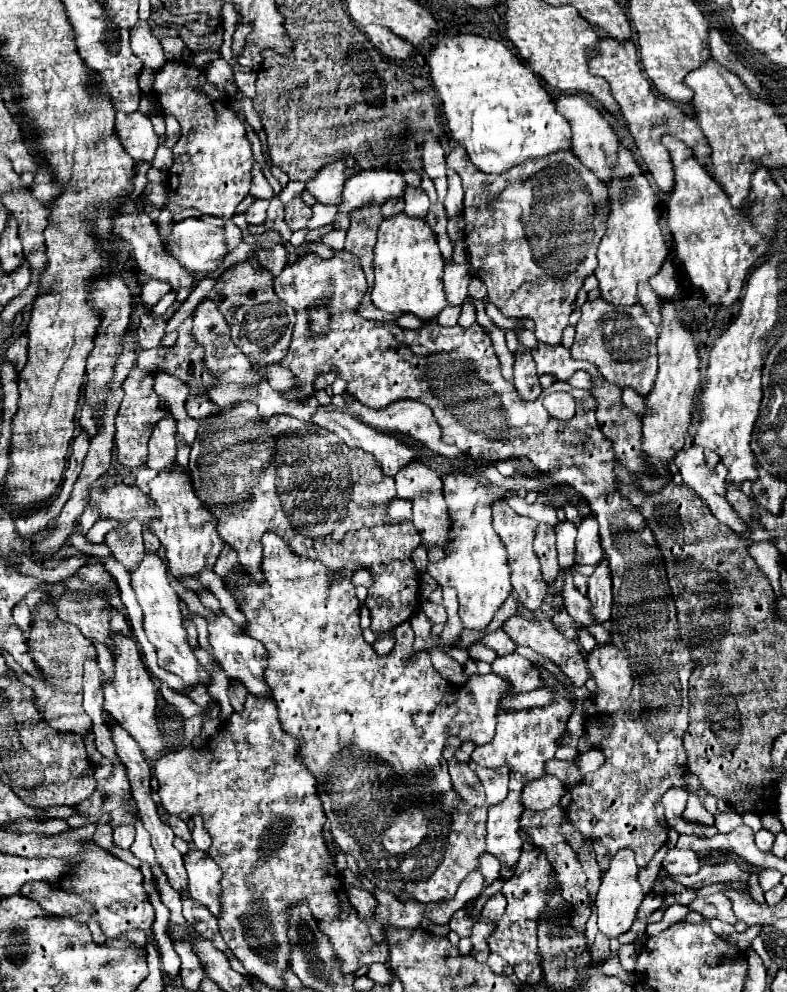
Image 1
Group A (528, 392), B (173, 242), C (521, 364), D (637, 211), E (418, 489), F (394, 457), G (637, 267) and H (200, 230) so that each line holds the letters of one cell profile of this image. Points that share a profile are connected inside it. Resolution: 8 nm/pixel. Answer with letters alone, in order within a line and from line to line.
A C
B H
D G
E
F

